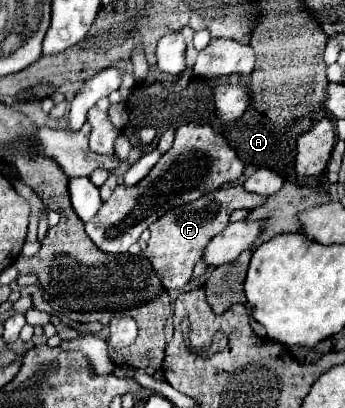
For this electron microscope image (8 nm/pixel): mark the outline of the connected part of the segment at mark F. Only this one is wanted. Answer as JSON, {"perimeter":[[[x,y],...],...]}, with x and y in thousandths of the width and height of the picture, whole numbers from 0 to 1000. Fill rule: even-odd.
{"perimeter":[[[690,451],[672,461],[614,466],[562,495],[510,505],[435,549],[435,588],[429,603],[412,613],[412,627],[435,637],[441,662],[470,686],[475,706],[522,711],[551,691],[557,662],[586,632],[591,603],[667,549],[667,525],[690,510],[748,510],[748,500],[759,500],[765,490],[765,480],[707,471],[707,461]]]}

